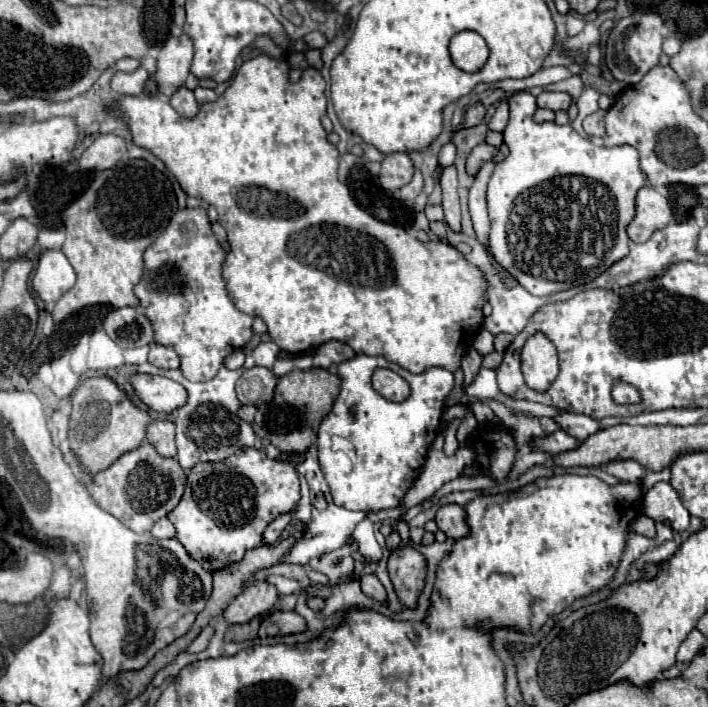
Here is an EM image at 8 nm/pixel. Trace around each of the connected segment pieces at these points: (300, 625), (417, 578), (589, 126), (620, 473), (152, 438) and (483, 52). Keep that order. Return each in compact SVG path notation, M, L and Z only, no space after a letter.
M274 612L270 618L266 618L260 626L258 636L288 636L288 634L300 634L306 630L306 620L298 612Z
M396 548L388 560L392 586L404 608L416 608L426 582L426 558L416 548Z
M598 110L584 118L582 128L588 136L604 136L604 114L606 114L604 110Z
M616 460L616 462L610 462L606 466L606 472L616 476L622 482L632 482L632 484L642 486L644 472L642 472L642 466L638 462L634 462L634 460Z
M154 420L146 430L146 438L160 456L168 456L168 458L176 456L174 424L170 420Z
M460 32L450 42L450 56L460 70L478 72L489 57L489 48L478 34Z

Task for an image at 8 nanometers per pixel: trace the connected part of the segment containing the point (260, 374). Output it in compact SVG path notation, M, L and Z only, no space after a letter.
M256 366L246 370L236 384L240 404L268 404L272 400L276 382L276 374L268 368Z

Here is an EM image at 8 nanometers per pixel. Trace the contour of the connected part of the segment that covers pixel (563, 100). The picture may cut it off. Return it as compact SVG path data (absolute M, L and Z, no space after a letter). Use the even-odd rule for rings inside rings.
M540 92L538 94L538 108L548 108L548 110L568 110L572 98L564 92Z

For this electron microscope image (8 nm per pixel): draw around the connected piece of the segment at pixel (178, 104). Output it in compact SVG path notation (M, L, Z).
M184 86L172 96L170 104L182 118L194 118L198 114L198 102L194 98L194 92Z

